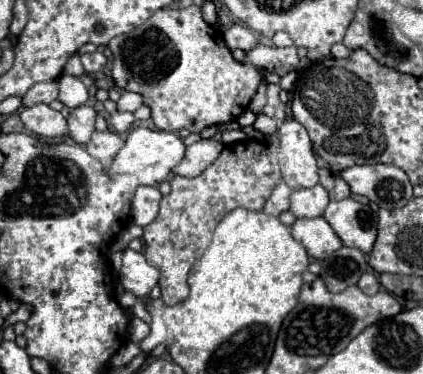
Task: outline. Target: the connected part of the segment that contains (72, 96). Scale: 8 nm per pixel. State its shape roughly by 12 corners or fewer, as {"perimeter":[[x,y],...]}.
{"perimeter":[[63,74],[59,102],[73,109],[86,103],[89,93],[81,78]]}

